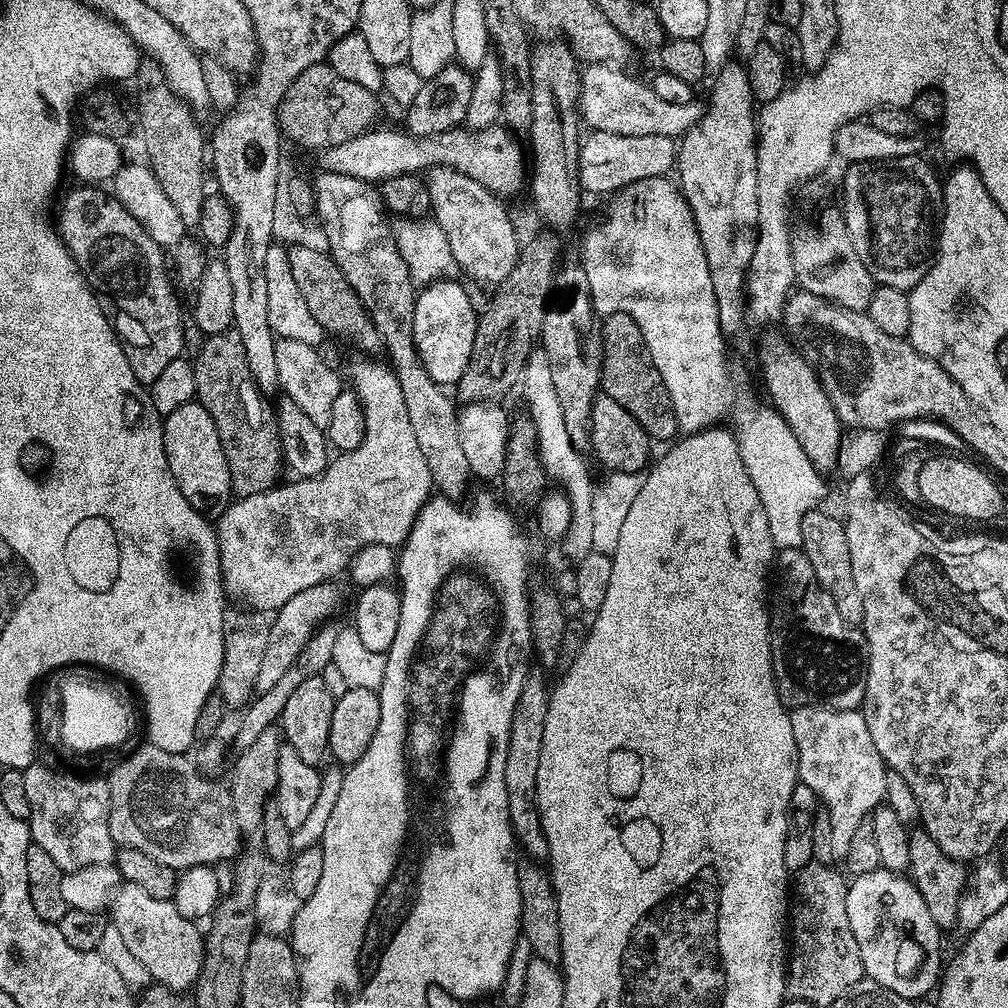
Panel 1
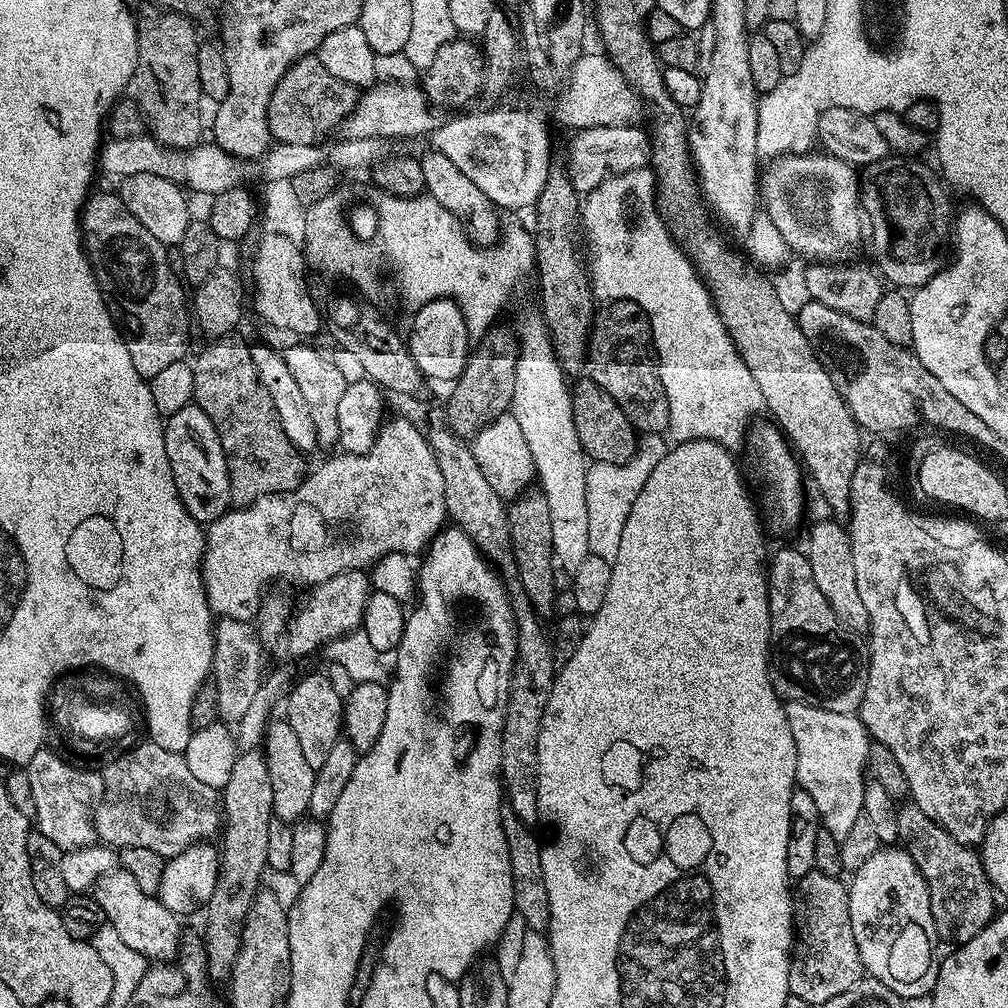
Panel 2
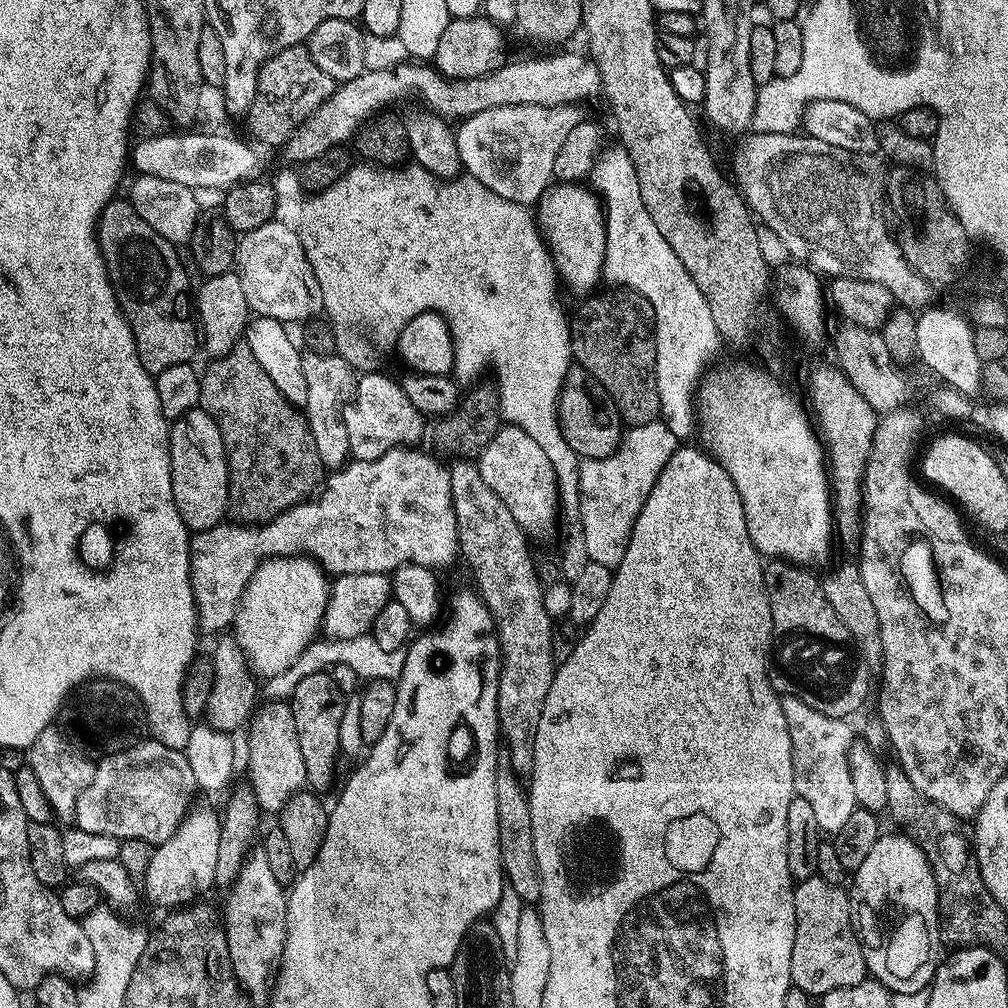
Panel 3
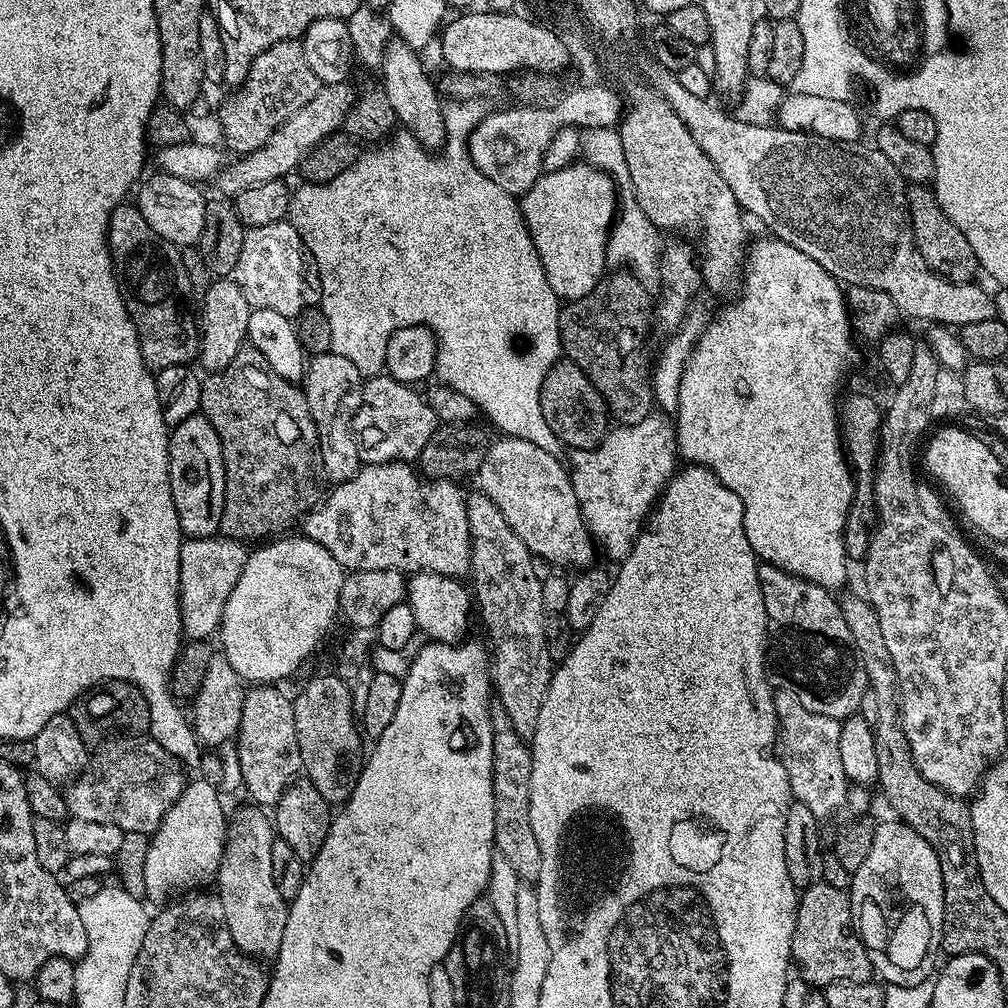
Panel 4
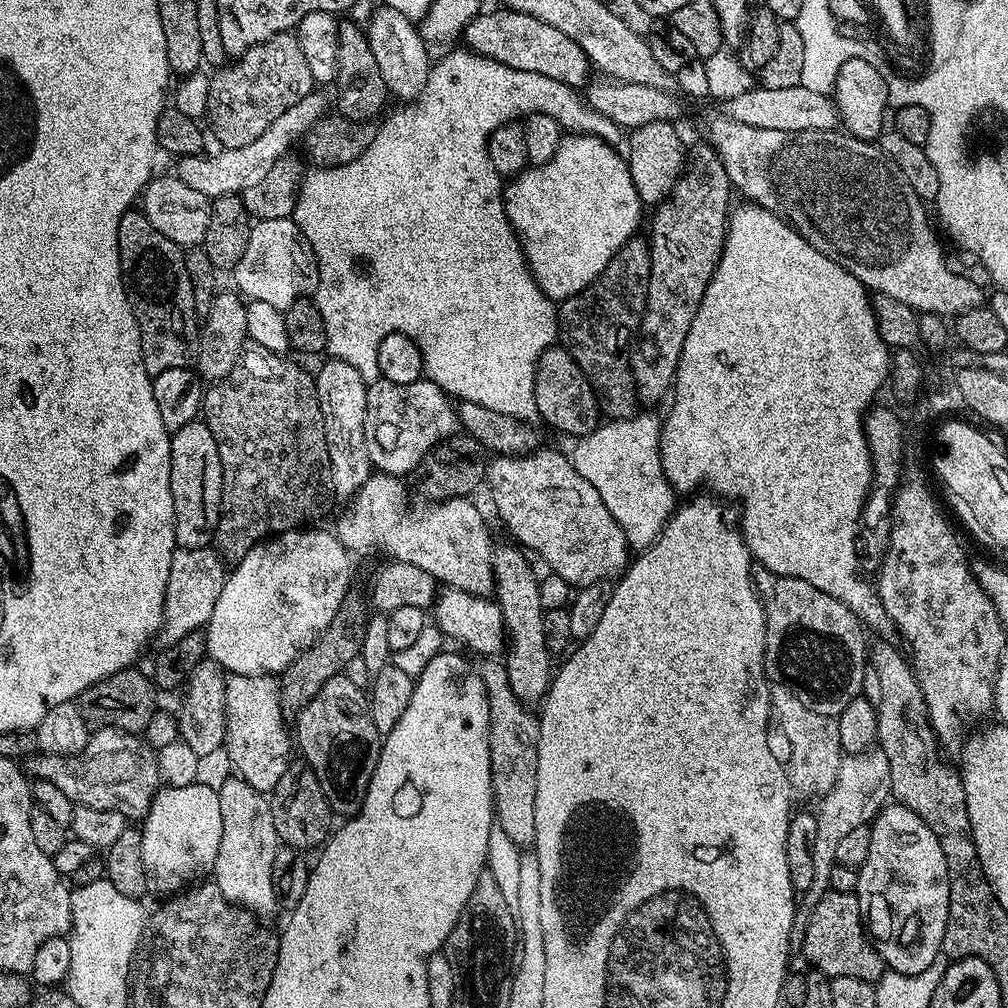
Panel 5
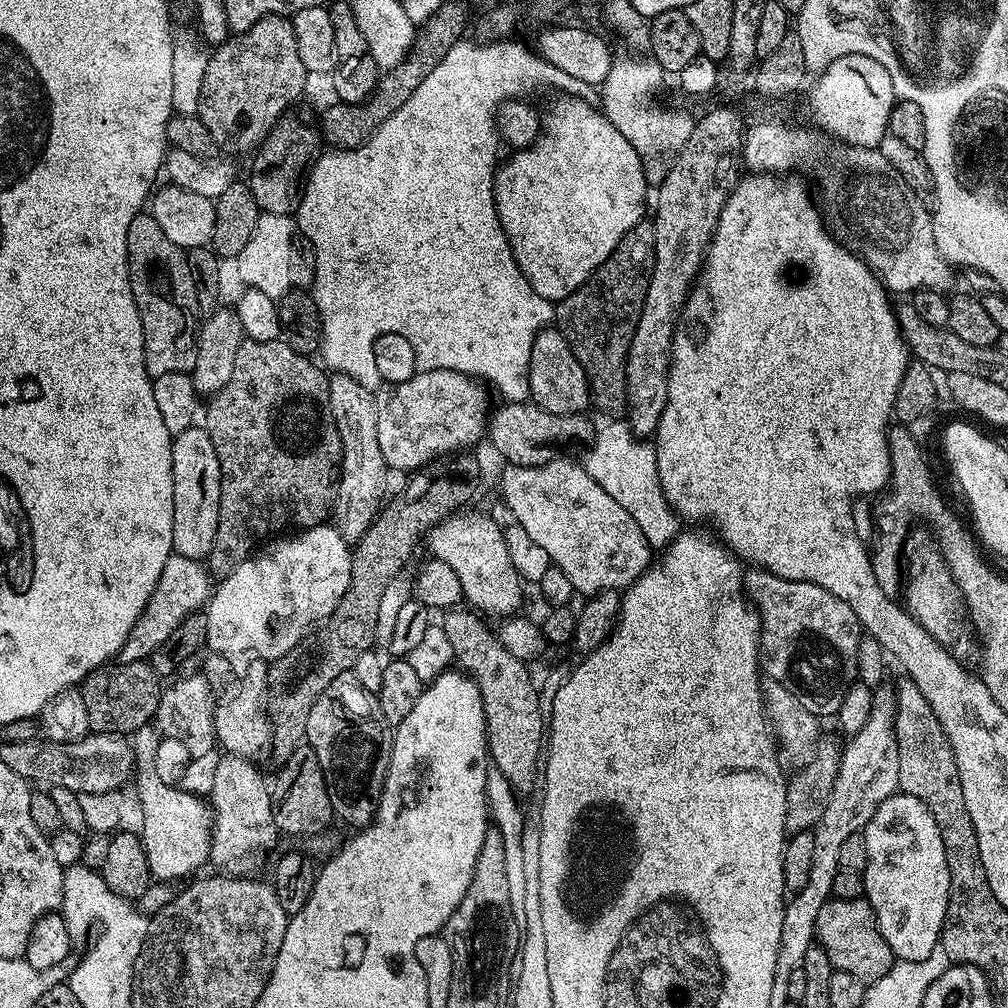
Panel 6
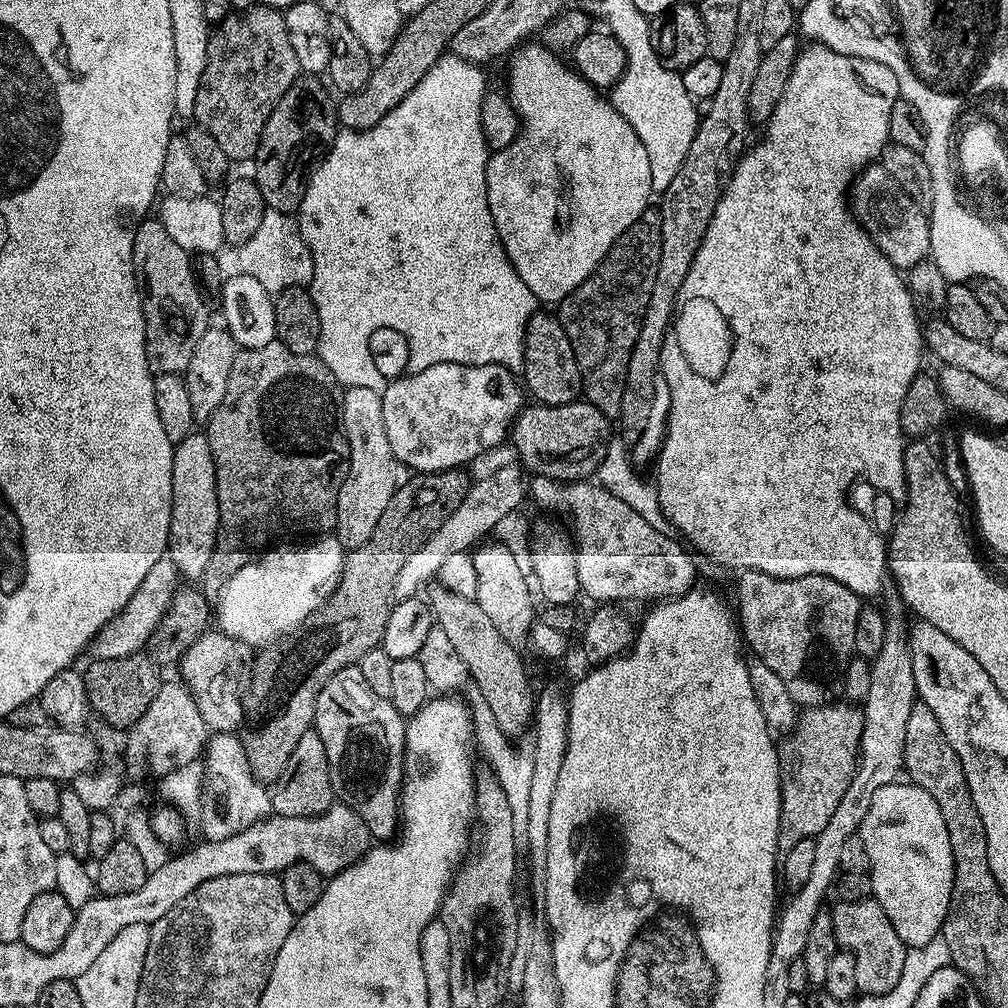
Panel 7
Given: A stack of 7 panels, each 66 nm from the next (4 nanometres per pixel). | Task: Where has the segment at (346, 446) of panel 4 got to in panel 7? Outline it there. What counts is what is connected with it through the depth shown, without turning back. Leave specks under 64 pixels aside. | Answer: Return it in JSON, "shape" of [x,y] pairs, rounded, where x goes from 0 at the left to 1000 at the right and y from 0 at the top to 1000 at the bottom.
{"shape":[[[345,383],[340,386],[337,395],[337,421],[347,442],[345,455],[345,473],[339,478],[333,495],[335,514],[331,532],[342,546],[359,542],[371,530],[379,506],[387,502],[395,483],[393,467],[395,461],[391,446],[387,446],[387,438],[383,435],[383,419],[379,419],[379,392],[369,383]]]}

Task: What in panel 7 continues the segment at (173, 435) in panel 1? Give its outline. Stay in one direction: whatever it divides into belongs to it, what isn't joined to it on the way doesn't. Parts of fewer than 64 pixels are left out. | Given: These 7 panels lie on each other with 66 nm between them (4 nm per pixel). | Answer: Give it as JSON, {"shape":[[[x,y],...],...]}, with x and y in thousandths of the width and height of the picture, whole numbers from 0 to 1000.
{"shape":[[[205,432],[181,435],[171,446],[171,509],[167,527],[166,551],[184,572],[197,576],[202,570],[208,550],[212,550],[216,530],[216,490],[212,450]]]}

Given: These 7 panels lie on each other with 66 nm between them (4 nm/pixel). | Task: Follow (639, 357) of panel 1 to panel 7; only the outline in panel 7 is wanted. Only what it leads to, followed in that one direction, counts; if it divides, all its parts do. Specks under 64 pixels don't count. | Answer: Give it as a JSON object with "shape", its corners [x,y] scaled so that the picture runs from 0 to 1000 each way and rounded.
{"shape":[[[644,208],[612,236],[581,280],[554,303],[556,322],[569,343],[578,396],[604,415],[615,412],[621,363],[645,300],[645,288],[649,288],[653,256],[657,256],[657,220],[654,209]]]}

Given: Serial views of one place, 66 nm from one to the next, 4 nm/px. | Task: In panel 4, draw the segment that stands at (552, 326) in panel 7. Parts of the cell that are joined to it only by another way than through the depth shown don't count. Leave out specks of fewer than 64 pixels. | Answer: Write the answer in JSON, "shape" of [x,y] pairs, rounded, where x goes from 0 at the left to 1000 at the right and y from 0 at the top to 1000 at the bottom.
{"shape":[[[563,355],[553,357],[542,371],[536,388],[536,402],[542,423],[546,423],[553,438],[559,443],[561,440],[563,446],[584,447],[591,444],[605,428],[605,414],[599,396],[585,375],[581,375],[575,364]]]}

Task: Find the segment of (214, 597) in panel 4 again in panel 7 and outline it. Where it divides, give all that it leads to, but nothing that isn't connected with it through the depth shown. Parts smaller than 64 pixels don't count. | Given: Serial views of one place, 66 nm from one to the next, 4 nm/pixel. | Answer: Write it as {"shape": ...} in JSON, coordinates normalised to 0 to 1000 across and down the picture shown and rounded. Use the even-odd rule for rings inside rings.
{"shape":[[[164,554],[153,558],[149,569],[141,575],[141,581],[133,585],[133,593],[125,597],[122,607],[117,608],[110,615],[103,626],[91,636],[89,640],[90,650],[94,654],[115,654],[125,653],[127,650],[133,650],[134,647],[143,647],[147,641],[147,634],[153,629],[157,617],[167,607],[167,602],[177,590],[177,584],[181,579],[181,569],[173,562],[169,554]],[[180,575],[180,576],[179,576]]]}

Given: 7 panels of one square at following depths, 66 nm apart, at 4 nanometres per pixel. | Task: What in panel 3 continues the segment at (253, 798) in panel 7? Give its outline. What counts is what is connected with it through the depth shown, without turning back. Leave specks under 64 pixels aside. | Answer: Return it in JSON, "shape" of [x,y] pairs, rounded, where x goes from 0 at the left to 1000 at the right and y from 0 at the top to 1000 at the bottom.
{"shape":[[[251,843],[246,846],[225,889],[226,906],[221,906],[220,918],[234,972],[251,997],[265,997],[274,978],[274,969],[278,966],[280,946],[284,942],[286,891],[283,878],[278,877],[272,867],[268,867],[264,847],[260,843]]]}

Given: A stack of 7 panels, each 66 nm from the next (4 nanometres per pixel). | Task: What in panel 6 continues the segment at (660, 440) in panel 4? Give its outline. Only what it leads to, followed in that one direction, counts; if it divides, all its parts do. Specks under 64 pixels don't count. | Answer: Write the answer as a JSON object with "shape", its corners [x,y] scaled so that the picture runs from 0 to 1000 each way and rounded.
{"shape":[[[609,417],[603,421],[590,430],[584,448],[581,454],[578,453],[578,462],[597,486],[629,514],[636,532],[647,543],[660,543],[675,527],[675,518],[656,484],[651,445],[646,439],[632,435],[622,420]]]}

